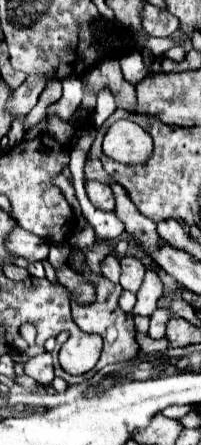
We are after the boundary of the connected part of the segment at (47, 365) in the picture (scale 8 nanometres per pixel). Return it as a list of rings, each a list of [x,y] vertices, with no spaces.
[[[40,354],[30,358],[24,365],[24,373],[42,385],[50,385],[55,377],[51,354]]]

